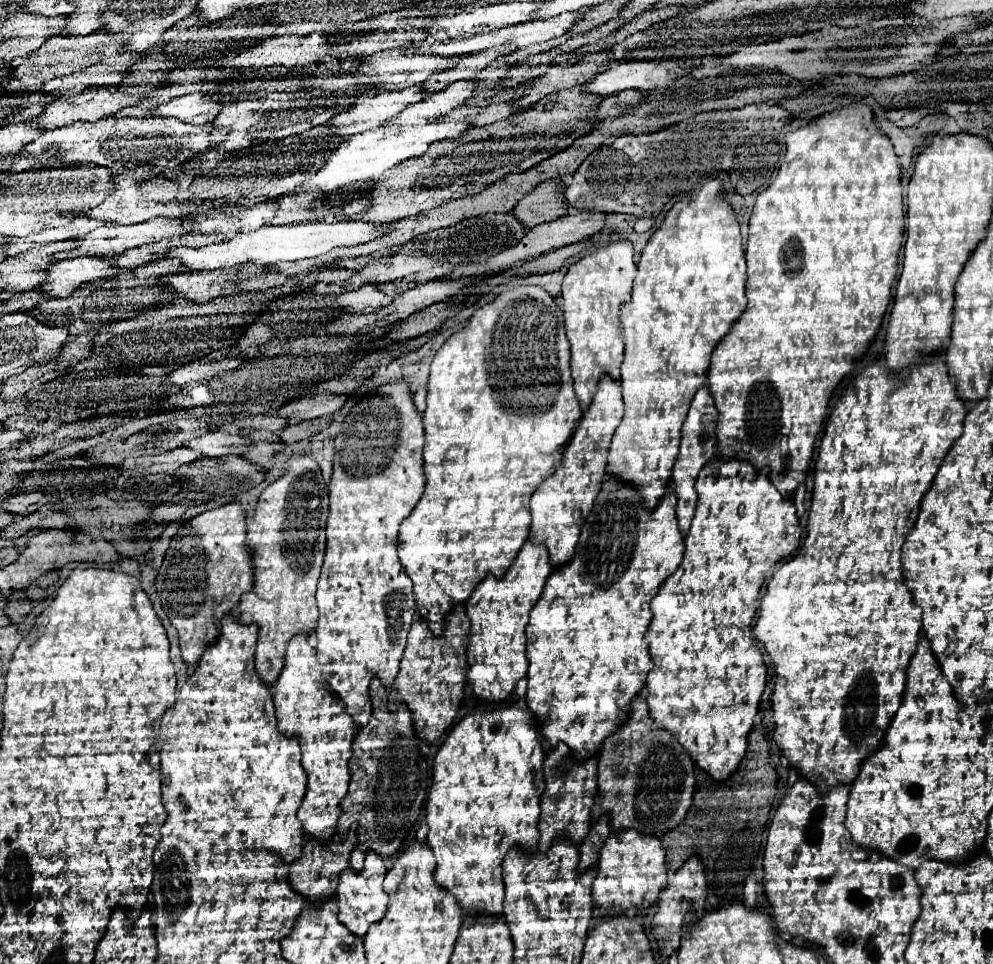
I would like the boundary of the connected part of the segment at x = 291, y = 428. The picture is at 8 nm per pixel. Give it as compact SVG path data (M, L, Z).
M304 420L300 424L288 424L282 432L280 432L280 440L284 444L292 444L292 442L298 442L302 438L308 438L312 434L316 434L316 426L312 426L314 420Z

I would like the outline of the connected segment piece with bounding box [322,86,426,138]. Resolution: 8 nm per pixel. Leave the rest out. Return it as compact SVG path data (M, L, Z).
M418 86L404 88L400 92L384 92L384 94L362 94L354 106L348 106L346 110L334 114L324 128L334 126L334 130L340 132L342 138L348 138L352 134L374 130L378 126L384 126L384 122L400 112L406 104L412 104L416 100L422 100L426 92L422 92Z

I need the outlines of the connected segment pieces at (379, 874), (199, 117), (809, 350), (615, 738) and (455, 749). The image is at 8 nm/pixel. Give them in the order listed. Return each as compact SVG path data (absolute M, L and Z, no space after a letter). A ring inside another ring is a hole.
M368 850L364 868L360 872L346 868L338 876L340 878L338 880L338 892L336 892L336 898L340 902L340 914L338 916L340 916L340 922L344 926L348 926L348 930L352 930L358 936L364 936L368 932L370 924L382 920L382 916L386 912L388 894L382 888L382 880L386 874L386 860L390 860L390 858L384 858L380 854L374 854L374 850Z
M194 92L194 94L174 98L166 104L154 106L150 112L152 116L164 116L164 118L174 116L186 124L206 124L220 112L220 108L222 108L220 100L216 100L214 96Z
M850 104L834 112L816 116L806 126L800 126L794 132L786 132L784 142L786 142L784 162L780 164L774 182L764 192L758 194L752 216L750 216L750 230L748 230L748 244L746 244L748 306L742 318L732 324L732 330L728 330L728 334L720 340L720 344L712 352L712 362L708 370L708 388L712 390L714 404L720 412L718 424L716 424L718 452L722 456L736 454L740 460L750 460L758 468L768 466L772 484L776 484L776 488L784 496L792 496L798 484L804 482L806 472L810 470L814 442L824 422L828 400L834 388L838 386L838 382L852 370L852 366L846 366L846 362L860 358L866 352L890 304L892 284L898 272L898 254L900 254L902 236L904 236L904 210L902 210L902 184L900 184L902 168L898 166L900 162L898 162L898 156L894 154L894 146L890 138L884 132L880 132L870 106Z
M642 696L632 700L628 720L612 732L600 748L594 818L610 812L612 830L634 828L642 834L662 836L684 820L692 804L694 762L668 730L652 732L652 718L644 712L636 712L638 708L646 708ZM614 768L620 772L620 778L614 778Z
M512 700L492 710L470 710L448 734L438 748L432 768L432 788L426 804L428 822L428 846L436 856L434 878L438 886L450 890L466 914L502 914L504 884L502 884L502 860L510 846L520 846L526 852L534 852L538 846L538 818L540 796L544 792L542 776L544 748L540 726L530 710L518 700Z

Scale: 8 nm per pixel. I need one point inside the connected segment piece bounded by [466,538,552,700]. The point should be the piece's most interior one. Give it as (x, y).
(498, 608)

